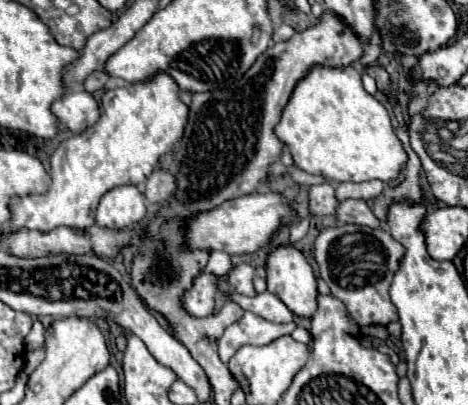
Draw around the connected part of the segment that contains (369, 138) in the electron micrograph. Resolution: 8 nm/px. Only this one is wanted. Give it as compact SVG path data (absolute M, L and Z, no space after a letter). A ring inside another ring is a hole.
M318 64L310 68L310 72L294 86L294 92L282 110L282 118L274 132L278 140L290 150L294 164L300 170L324 176L330 182L364 182L374 178L388 182L398 176L400 166L406 162L406 152L394 134L386 108L364 90L360 70L354 66L334 68Z

